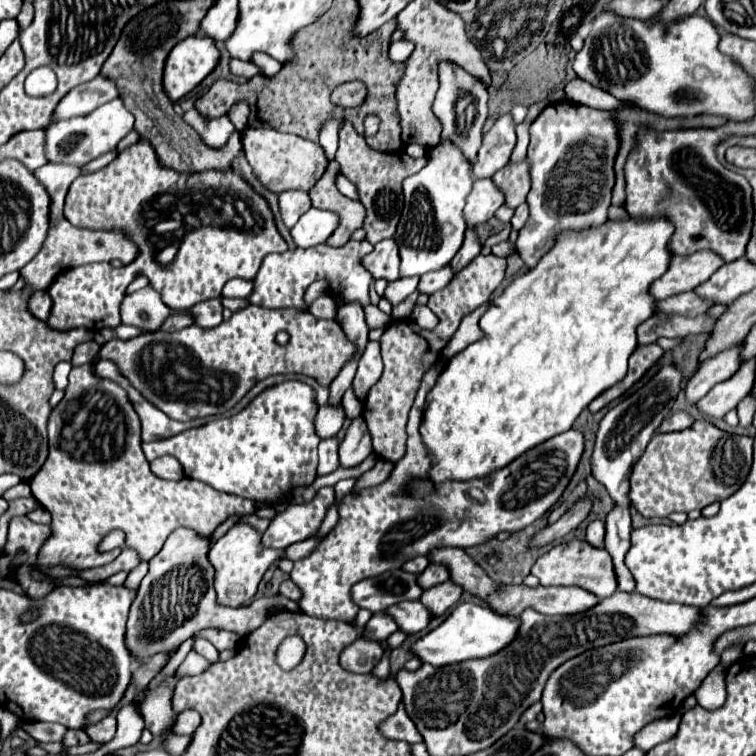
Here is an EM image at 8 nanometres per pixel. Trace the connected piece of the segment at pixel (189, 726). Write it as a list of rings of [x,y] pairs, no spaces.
[[[185,709],[183,713],[177,715],[177,721],[173,725],[173,733],[177,735],[191,735],[201,723],[201,715],[197,715],[197,711],[189,711]]]

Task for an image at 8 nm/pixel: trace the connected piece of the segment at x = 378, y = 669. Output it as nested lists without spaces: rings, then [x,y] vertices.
[[[381,643],[381,645],[383,645],[383,657],[374,667],[372,673],[380,680],[386,680],[391,676],[389,661],[389,654],[391,653],[391,649],[389,649],[389,645],[387,645],[387,643]]]

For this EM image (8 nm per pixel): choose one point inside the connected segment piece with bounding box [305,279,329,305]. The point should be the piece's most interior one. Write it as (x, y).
(318, 288)

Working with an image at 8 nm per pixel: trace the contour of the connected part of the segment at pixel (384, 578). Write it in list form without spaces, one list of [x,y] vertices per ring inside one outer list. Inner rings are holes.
[[[403,569],[387,571],[379,577],[363,579],[351,589],[353,601],[359,607],[369,609],[371,613],[385,611],[387,607],[407,599],[419,599],[421,593],[423,589],[417,583],[417,575],[407,573]]]

